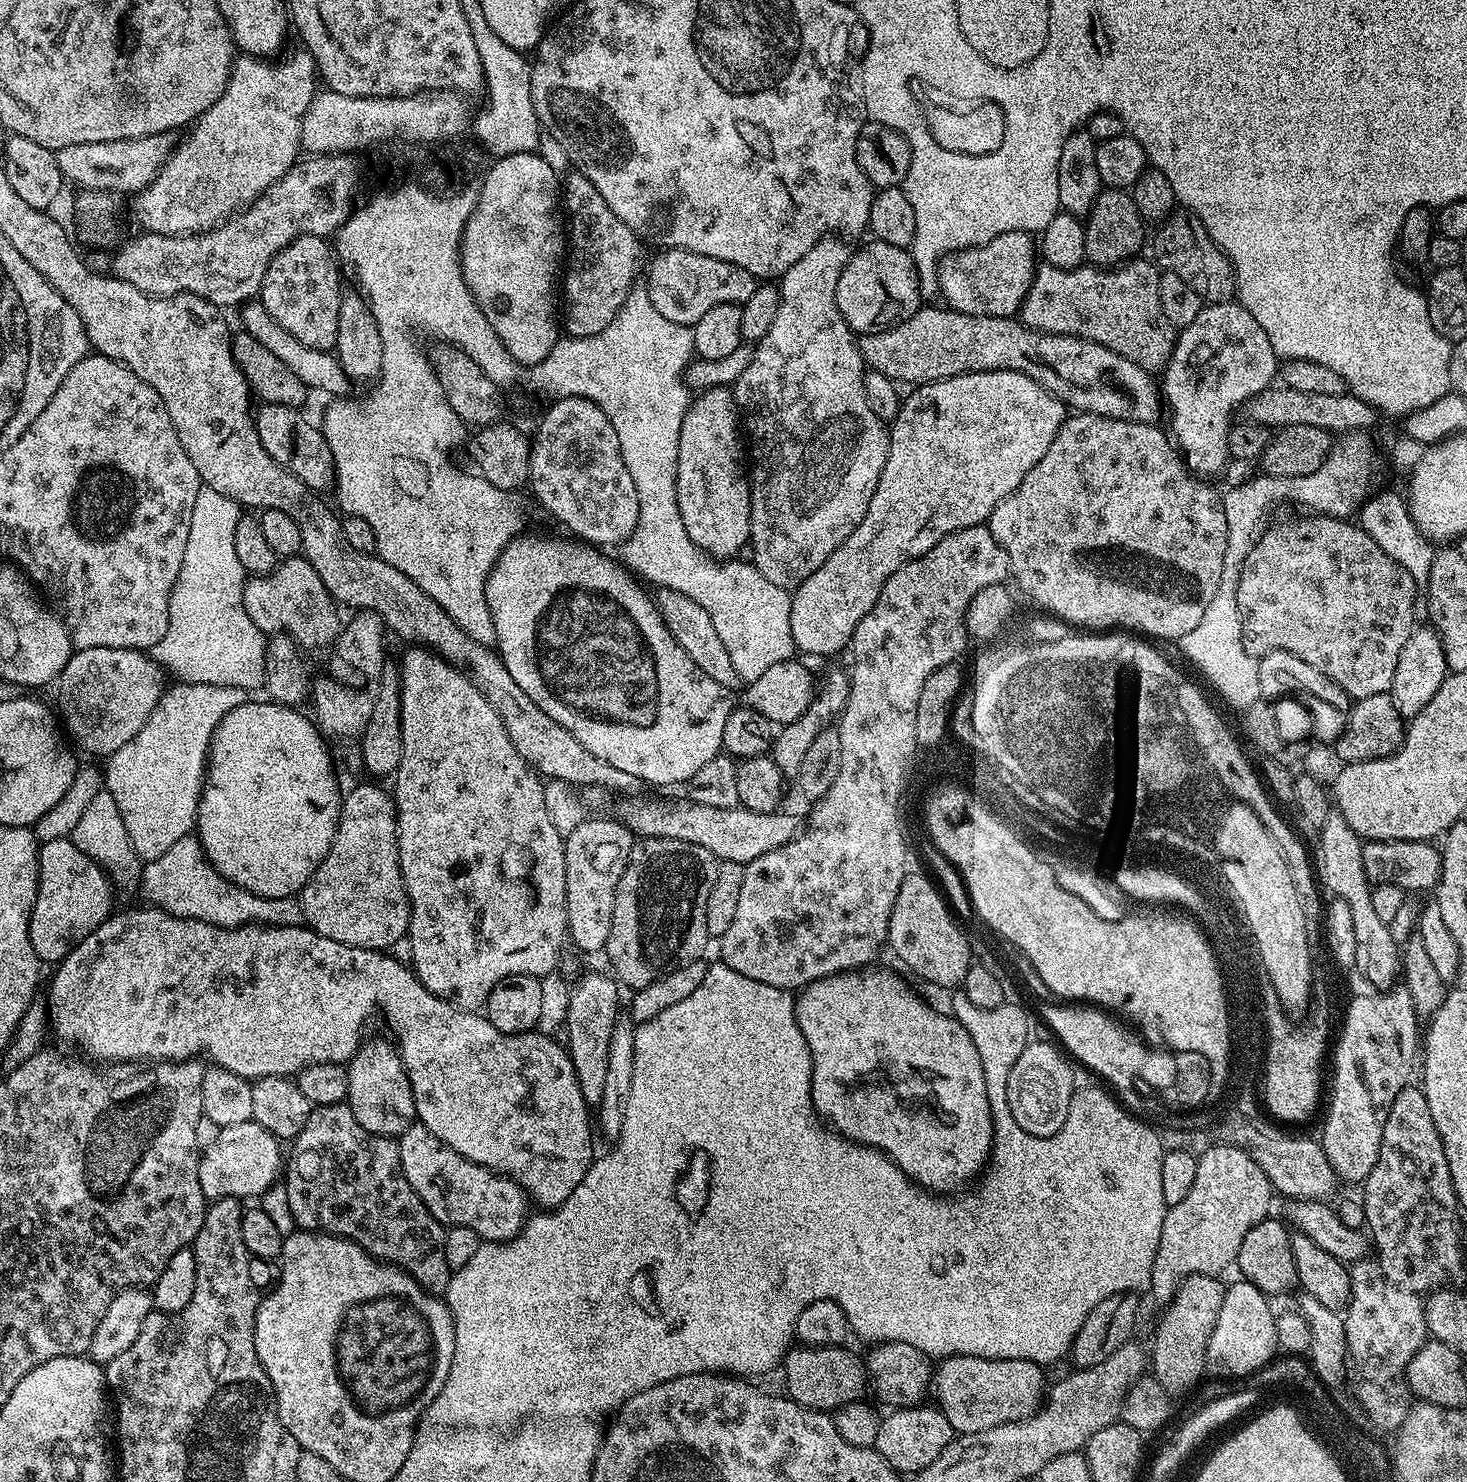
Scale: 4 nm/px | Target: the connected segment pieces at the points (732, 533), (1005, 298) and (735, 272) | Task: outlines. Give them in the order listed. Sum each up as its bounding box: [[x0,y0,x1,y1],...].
[[676,387,752,562],[938,232,1038,318],[646,248,758,326]]

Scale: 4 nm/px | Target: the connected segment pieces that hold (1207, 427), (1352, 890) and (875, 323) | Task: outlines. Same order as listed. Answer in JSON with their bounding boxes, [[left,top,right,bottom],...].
[[1162,302,1278,478],[1314,811,1402,990],[836,239,922,334]]

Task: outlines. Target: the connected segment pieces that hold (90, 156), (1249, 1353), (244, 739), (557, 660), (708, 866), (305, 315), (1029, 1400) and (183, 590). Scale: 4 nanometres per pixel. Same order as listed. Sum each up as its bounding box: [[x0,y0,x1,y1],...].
[[55,132,177,194],[1208,1278,1277,1376],[195,699,342,898],[486,534,734,785],[606,836,717,989],[258,236,342,352],[934,1356,1046,1436],[150,487,266,690]]

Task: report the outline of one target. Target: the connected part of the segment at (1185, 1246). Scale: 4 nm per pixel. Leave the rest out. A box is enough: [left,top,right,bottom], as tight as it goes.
[1150,1143,1274,1306]

